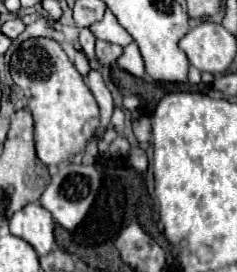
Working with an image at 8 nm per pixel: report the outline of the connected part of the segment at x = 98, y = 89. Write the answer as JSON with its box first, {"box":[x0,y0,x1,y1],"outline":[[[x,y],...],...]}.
{"box":[86,69,114,139],"outline":[[[90,69],[88,73],[88,79],[86,79],[86,85],[90,87],[92,95],[96,97],[98,101],[98,107],[100,107],[100,127],[96,131],[96,137],[100,139],[102,133],[106,131],[106,127],[110,125],[110,115],[114,111],[114,101],[112,101],[112,93],[110,89],[106,87],[106,81],[102,77],[102,73],[98,69]]]}

